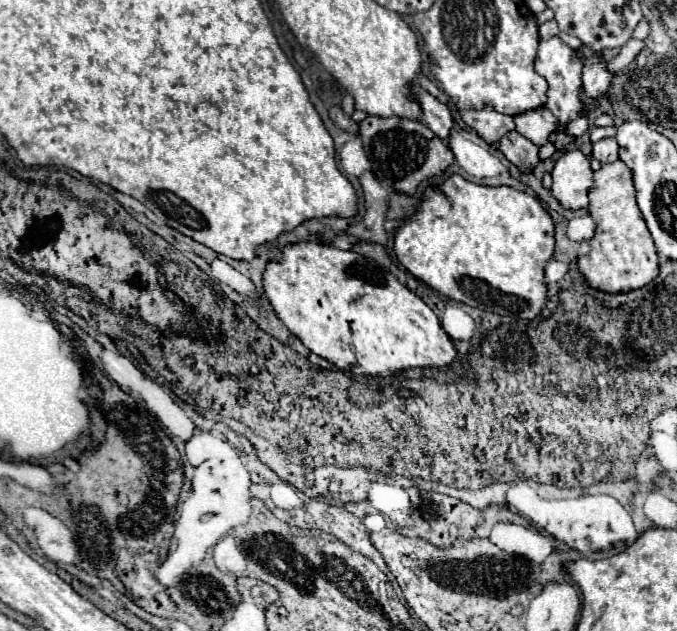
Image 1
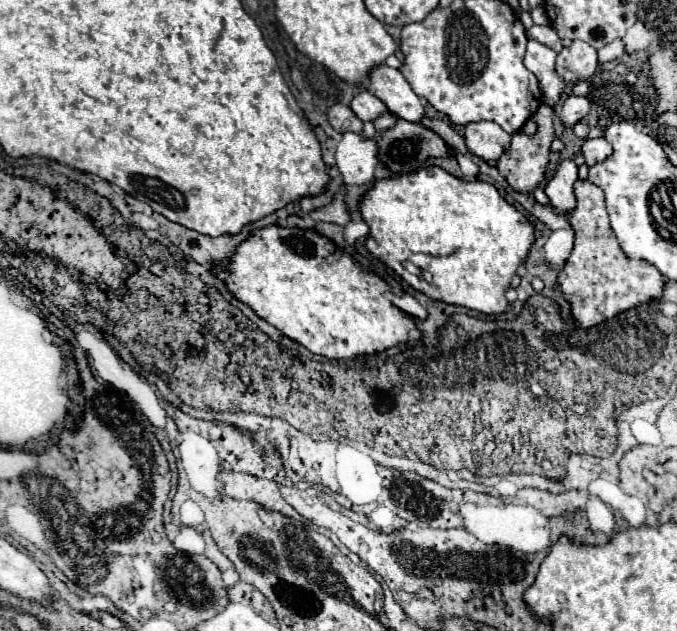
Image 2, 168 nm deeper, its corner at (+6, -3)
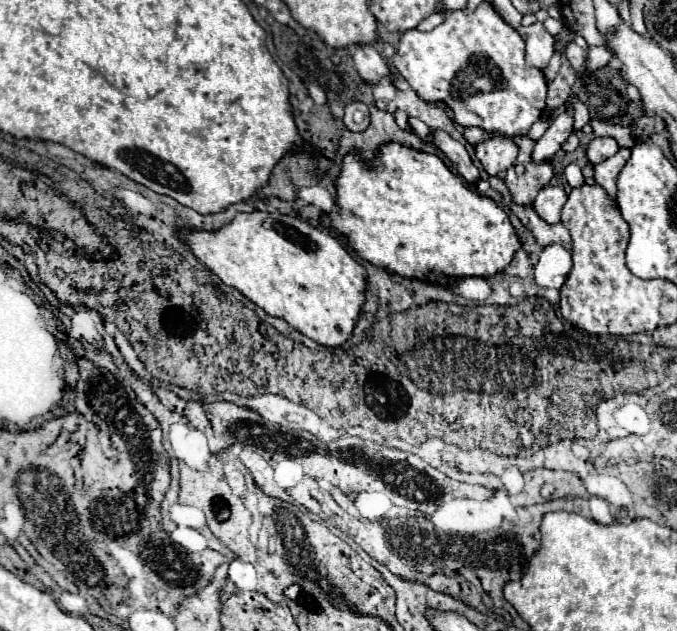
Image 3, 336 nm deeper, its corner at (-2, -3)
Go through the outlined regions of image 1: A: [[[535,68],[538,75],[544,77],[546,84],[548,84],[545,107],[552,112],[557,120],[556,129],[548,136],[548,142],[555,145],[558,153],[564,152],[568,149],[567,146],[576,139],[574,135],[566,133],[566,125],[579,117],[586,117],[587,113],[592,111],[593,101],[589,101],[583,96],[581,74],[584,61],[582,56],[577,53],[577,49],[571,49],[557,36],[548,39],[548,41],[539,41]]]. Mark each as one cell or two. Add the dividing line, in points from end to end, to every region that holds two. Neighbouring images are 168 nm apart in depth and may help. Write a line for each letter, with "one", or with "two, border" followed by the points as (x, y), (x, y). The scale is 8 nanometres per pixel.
A: one

